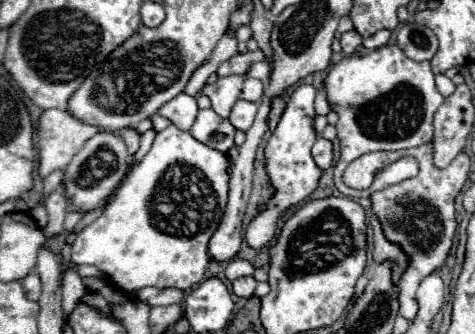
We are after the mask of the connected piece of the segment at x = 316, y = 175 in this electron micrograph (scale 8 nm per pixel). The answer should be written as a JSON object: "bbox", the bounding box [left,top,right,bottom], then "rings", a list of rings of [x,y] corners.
{"bbox":[245,84,323,250],"rings":[[[309,84],[297,86],[295,92],[291,94],[291,100],[289,100],[275,132],[271,134],[271,138],[265,146],[265,170],[269,176],[269,184],[275,192],[273,192],[271,200],[265,204],[265,208],[261,208],[257,212],[257,216],[251,220],[251,224],[247,226],[245,240],[253,250],[261,250],[263,246],[267,246],[273,240],[273,234],[277,230],[277,220],[281,218],[281,214],[285,214],[291,206],[297,206],[303,200],[307,200],[309,194],[319,184],[323,170],[315,164],[315,160],[311,156],[311,146],[317,140],[317,134],[313,128],[313,120],[315,120],[313,102],[315,102],[315,88]]]}

